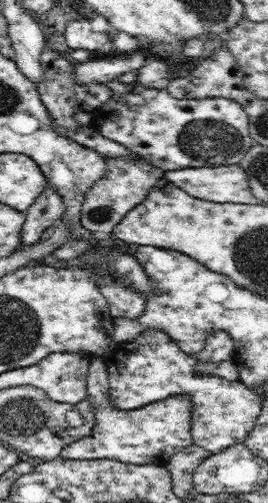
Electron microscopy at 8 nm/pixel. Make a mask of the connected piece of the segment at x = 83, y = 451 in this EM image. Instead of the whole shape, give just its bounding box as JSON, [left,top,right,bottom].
[61,357,192,466]

